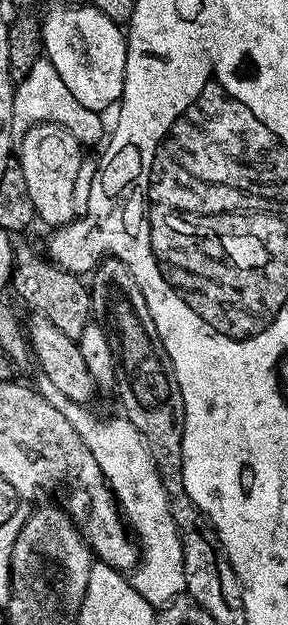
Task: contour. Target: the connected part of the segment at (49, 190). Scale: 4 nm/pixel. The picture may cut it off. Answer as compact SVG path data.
M37 123L22 135L25 136L19 139L19 166L23 169L27 190L31 192L31 205L35 205L36 218L40 222L42 219L49 229L72 223L79 211L77 178L81 175L82 144L59 123Z

